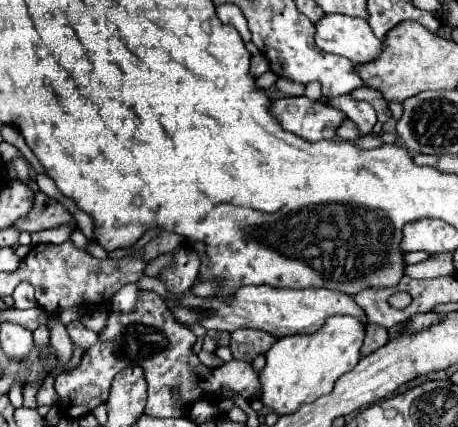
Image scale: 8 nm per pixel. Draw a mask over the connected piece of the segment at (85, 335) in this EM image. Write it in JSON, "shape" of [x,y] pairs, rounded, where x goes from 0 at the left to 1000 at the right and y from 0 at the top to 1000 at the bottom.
{"shape":[[[175,754],[148,759],[148,782],[153,782],[153,792],[157,792],[157,801],[166,810],[175,810],[179,820],[192,820],[197,810],[205,810],[214,801],[214,782],[210,778],[201,778],[192,768],[166,768],[166,763],[179,763],[179,759]]]}

